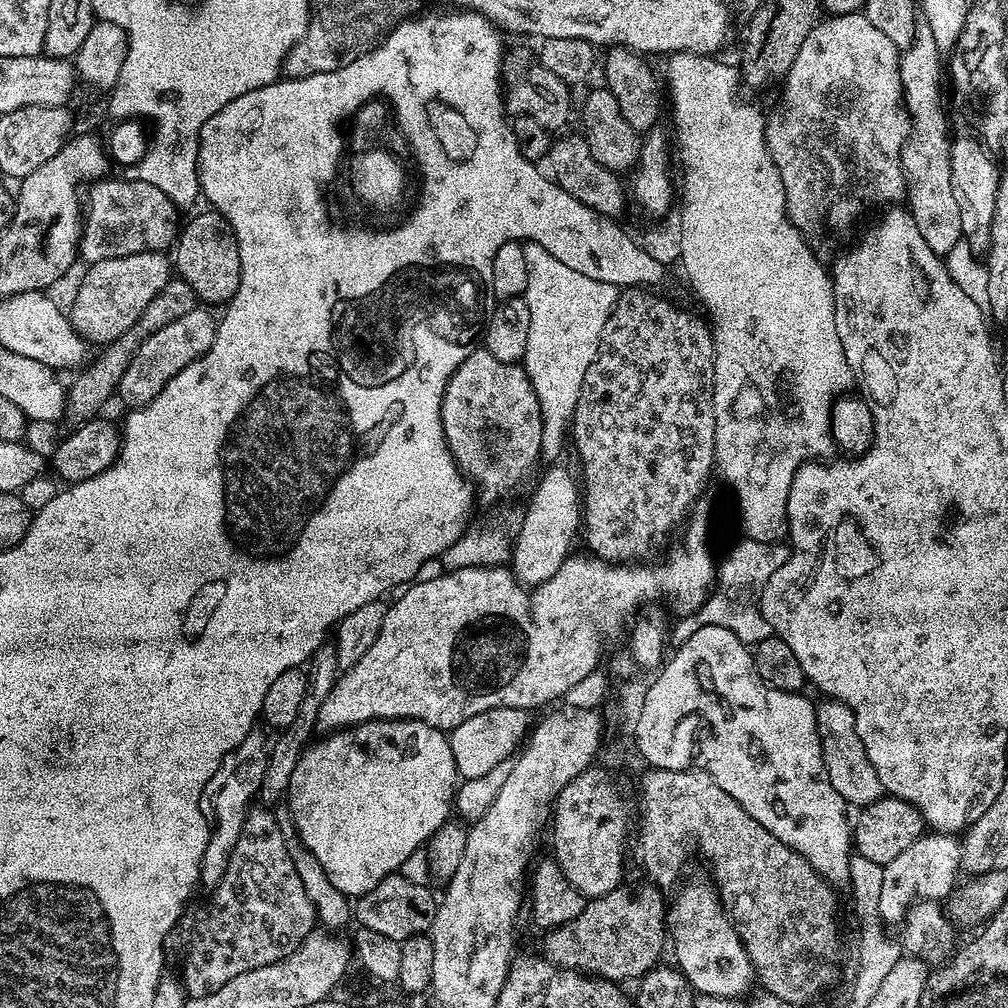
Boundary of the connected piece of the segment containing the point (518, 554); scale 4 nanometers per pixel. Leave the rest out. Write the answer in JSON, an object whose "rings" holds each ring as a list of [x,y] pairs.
{"rings":[[[552,468],[536,484],[528,509],[522,513],[522,530],[510,557],[511,567],[521,584],[535,586],[554,578],[570,553],[582,528],[582,492],[578,482],[564,468]]]}

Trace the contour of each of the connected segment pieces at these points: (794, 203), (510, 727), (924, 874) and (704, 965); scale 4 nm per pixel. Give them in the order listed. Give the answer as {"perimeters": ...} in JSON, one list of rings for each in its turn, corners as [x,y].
{"perimeters":[[[[863,11],[847,12],[841,16],[833,15],[831,18],[824,19],[810,30],[806,42],[802,42],[802,50],[798,50],[798,58],[794,58],[794,66],[790,66],[787,76],[783,77],[784,101],[780,104],[780,116],[769,115],[764,126],[768,149],[786,194],[788,217],[794,227],[806,238],[813,238],[812,236],[818,235],[823,228],[848,228],[867,208],[876,208],[879,204],[896,206],[905,199],[906,173],[901,156],[904,144],[908,141],[908,134],[912,131],[912,122],[904,106],[904,91],[900,81],[901,53],[896,44],[882,34],[881,30],[867,19]]],[[[490,708],[457,724],[450,733],[457,773],[464,780],[470,780],[489,773],[500,763],[511,761],[529,735],[528,716],[527,711],[519,708]]],[[[923,834],[906,850],[884,865],[882,894],[878,898],[885,925],[903,925],[917,901],[940,902],[951,897],[957,887],[956,872],[960,868],[960,840],[952,834]]],[[[692,880],[688,885],[685,886],[684,889],[681,890],[680,893],[676,896],[676,901],[671,901],[670,907],[666,912],[666,928],[670,933],[670,944],[676,947],[676,960],[675,963],[678,965],[679,971],[683,972],[684,976],[687,977],[689,984],[692,985],[693,989],[697,993],[700,993],[703,996],[726,996],[729,998],[740,998],[745,994],[744,992],[748,992],[752,988],[752,980],[754,984],[754,969],[752,963],[750,962],[750,958],[746,954],[746,950],[742,946],[742,942],[738,938],[738,930],[735,926],[732,925],[732,920],[728,917],[727,912],[724,911],[724,903],[720,901],[720,893],[715,885],[715,883],[709,882],[708,884],[704,880]]]]}

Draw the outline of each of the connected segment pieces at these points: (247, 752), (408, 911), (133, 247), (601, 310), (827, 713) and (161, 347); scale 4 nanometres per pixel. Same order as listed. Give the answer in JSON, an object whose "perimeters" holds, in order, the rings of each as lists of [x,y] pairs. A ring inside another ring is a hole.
{"perimeters":[[[[253,727],[252,732],[246,734],[246,738],[242,738],[240,745],[224,759],[222,775],[218,780],[220,789],[216,792],[216,820],[214,816],[214,827],[208,837],[204,863],[200,866],[200,881],[203,887],[208,887],[208,890],[215,889],[226,874],[226,866],[230,862],[238,838],[244,832],[248,813],[260,796],[260,787],[266,774],[270,751],[269,737],[264,737],[263,731],[265,732],[263,727]]],[[[403,874],[387,876],[374,890],[355,901],[355,923],[358,922],[360,928],[378,930],[378,934],[386,934],[386,938],[401,942],[431,933],[438,900],[437,897],[432,897],[428,888],[430,887],[427,883],[419,884]]],[[[135,178],[130,181],[112,179],[97,181],[89,187],[92,188],[89,192],[87,189],[86,211],[80,229],[79,259],[88,260],[89,265],[94,265],[99,260],[126,258],[130,254],[167,253],[178,239],[178,209],[175,202],[162,194],[158,186],[150,186],[150,182]]],[[[528,242],[524,244],[524,249],[526,266],[530,266],[530,278],[523,295],[524,301],[530,306],[530,338],[526,338],[526,354],[522,367],[534,386],[534,394],[542,410],[540,454],[547,461],[559,454],[564,446],[564,440],[566,444],[566,429],[571,425],[572,415],[578,406],[578,394],[582,394],[582,382],[586,378],[586,370],[590,370],[590,362],[594,362],[598,354],[602,330],[618,299],[618,288],[610,282],[594,282],[592,276],[578,274],[578,270],[566,266],[566,262],[554,258],[554,254],[546,250],[542,244]]],[[[824,698],[821,701],[816,704],[816,725],[830,786],[838,790],[845,805],[865,806],[878,802],[886,796],[882,778],[878,778],[878,770],[870,766],[866,746],[862,746],[862,738],[858,734],[858,722],[854,722],[854,714],[840,700]]],[[[197,306],[190,310],[190,314],[177,318],[170,322],[170,326],[162,326],[162,330],[145,338],[134,354],[126,374],[122,374],[120,379],[118,396],[128,403],[129,409],[143,408],[145,404],[150,403],[180,370],[186,370],[190,362],[200,359],[202,354],[206,354],[206,350],[210,350],[216,337],[218,320],[207,311],[211,312],[207,307]]]]}

